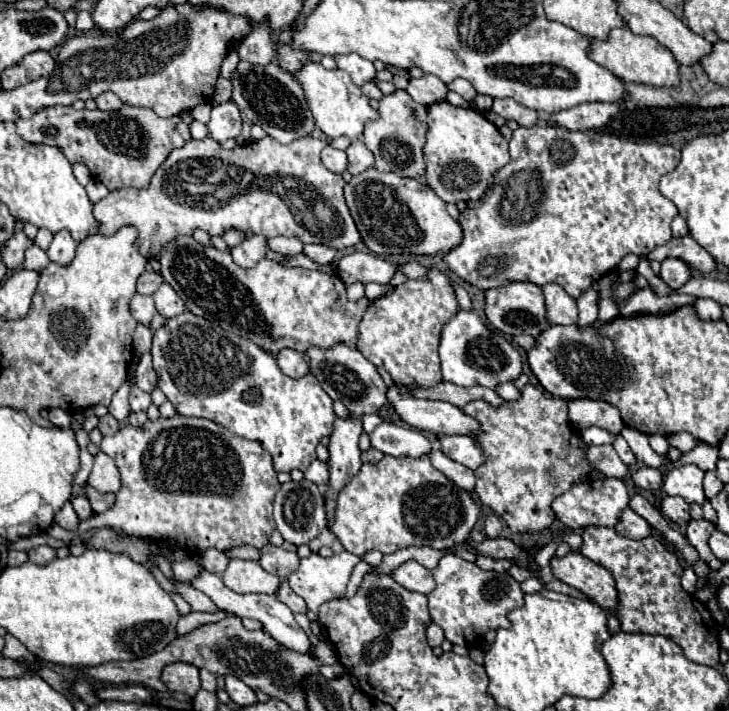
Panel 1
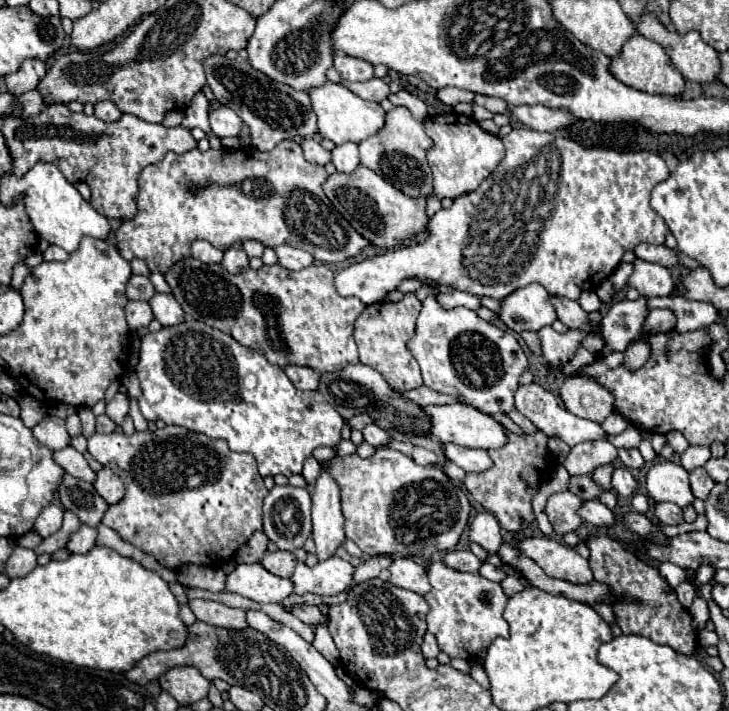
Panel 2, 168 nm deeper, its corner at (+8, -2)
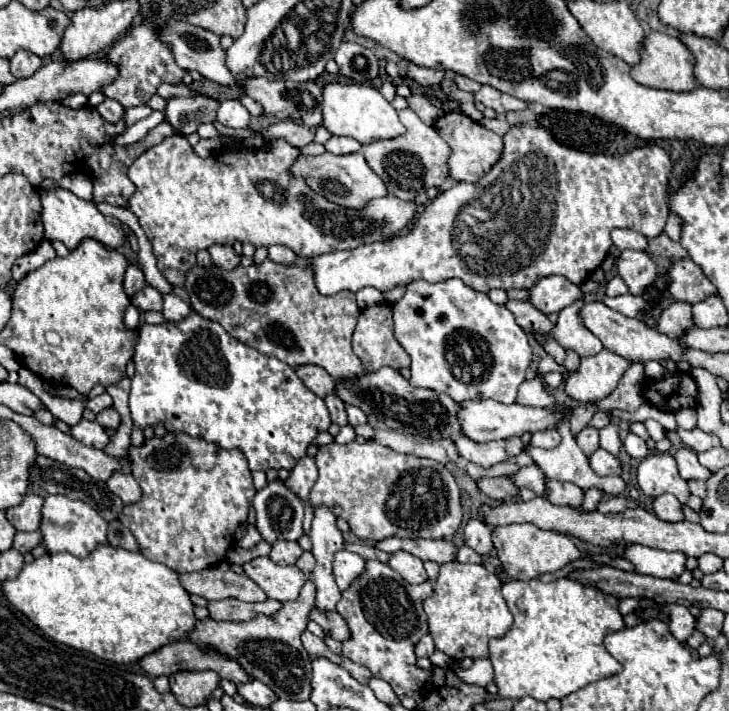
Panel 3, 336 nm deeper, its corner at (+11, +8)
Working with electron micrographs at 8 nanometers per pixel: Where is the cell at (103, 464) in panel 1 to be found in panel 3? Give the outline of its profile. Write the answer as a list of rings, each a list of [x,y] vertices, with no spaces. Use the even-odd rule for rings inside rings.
[[[114,471],[112,477],[106,481],[106,487],[124,503],[136,503],[140,499],[140,487],[136,485],[136,479],[130,473]]]

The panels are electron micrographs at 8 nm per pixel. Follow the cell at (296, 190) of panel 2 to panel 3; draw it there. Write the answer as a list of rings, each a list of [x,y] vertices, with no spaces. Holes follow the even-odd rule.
[[[182,135],[166,137],[160,145],[148,149],[146,153],[142,153],[142,155],[130,165],[130,169],[128,169],[128,177],[130,177],[130,181],[136,185],[136,193],[134,193],[134,195],[130,197],[130,201],[128,201],[128,209],[138,217],[140,227],[144,229],[148,241],[152,243],[152,249],[154,249],[154,255],[156,255],[160,273],[162,273],[172,285],[182,285],[182,283],[184,283],[184,273],[186,273],[186,269],[190,269],[190,267],[196,263],[196,251],[198,251],[198,249],[208,249],[208,247],[212,247],[212,245],[216,245],[216,243],[220,243],[220,245],[232,245],[232,243],[236,243],[236,241],[240,241],[240,243],[246,243],[246,241],[248,241],[248,243],[252,243],[252,245],[256,245],[256,247],[270,247],[270,245],[276,245],[276,243],[278,243],[278,245],[286,245],[286,247],[294,249],[296,255],[300,255],[300,257],[318,257],[318,255],[324,255],[324,253],[330,253],[330,251],[354,249],[354,247],[358,247],[358,245],[372,243],[372,241],[388,241],[394,233],[398,233],[400,229],[404,229],[404,227],[412,221],[414,211],[416,211],[416,205],[414,205],[412,201],[402,201],[402,199],[398,199],[398,197],[394,197],[394,195],[380,197],[380,199],[372,201],[372,203],[368,205],[368,209],[362,209],[362,211],[350,211],[350,209],[346,209],[346,207],[340,207],[340,205],[336,205],[336,203],[330,203],[328,199],[324,199],[322,195],[318,195],[316,191],[312,191],[312,189],[304,183],[302,177],[296,177],[296,175],[290,173],[290,167],[294,165],[294,161],[296,161],[300,155],[302,155],[302,151],[300,151],[298,147],[290,145],[288,141],[284,141],[284,139],[272,139],[268,149],[258,149],[258,151],[256,151],[256,149],[218,151],[218,153],[208,155],[208,157],[198,157],[198,155],[194,153],[192,145],[188,143],[188,139],[182,137]]]

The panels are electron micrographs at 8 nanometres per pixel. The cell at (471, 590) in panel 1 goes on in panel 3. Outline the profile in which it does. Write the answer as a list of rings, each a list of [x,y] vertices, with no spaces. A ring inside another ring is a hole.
[[[458,561],[442,565],[438,579],[434,581],[432,597],[424,601],[428,627],[436,649],[444,651],[452,659],[486,657],[488,641],[492,637],[504,635],[512,625],[512,613],[508,611],[500,587],[502,581],[484,565],[470,565]]]

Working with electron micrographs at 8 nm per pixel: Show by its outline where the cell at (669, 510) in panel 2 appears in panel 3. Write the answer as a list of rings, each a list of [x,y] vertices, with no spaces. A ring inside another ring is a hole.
[[[664,493],[664,495],[660,495],[660,497],[654,499],[654,513],[662,521],[672,521],[672,523],[684,519],[682,503],[672,493]]]

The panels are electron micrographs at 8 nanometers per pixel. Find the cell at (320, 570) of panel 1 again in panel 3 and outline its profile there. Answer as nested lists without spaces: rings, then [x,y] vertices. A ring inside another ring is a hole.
[[[338,551],[334,555],[334,563],[332,563],[332,573],[334,579],[338,583],[340,589],[348,589],[348,585],[364,571],[366,561],[362,557],[358,557],[356,553],[350,551]]]

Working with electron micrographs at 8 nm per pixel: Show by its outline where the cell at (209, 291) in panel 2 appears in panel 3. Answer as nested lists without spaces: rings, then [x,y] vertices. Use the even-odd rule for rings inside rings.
[[[270,259],[260,265],[240,265],[232,271],[216,265],[194,265],[186,273],[184,289],[196,313],[216,323],[222,321],[220,325],[232,337],[264,355],[278,357],[290,367],[312,363],[326,369],[332,377],[356,377],[356,373],[364,373],[362,361],[352,349],[352,333],[360,315],[356,295],[340,291],[324,297],[308,265],[280,265]]]

